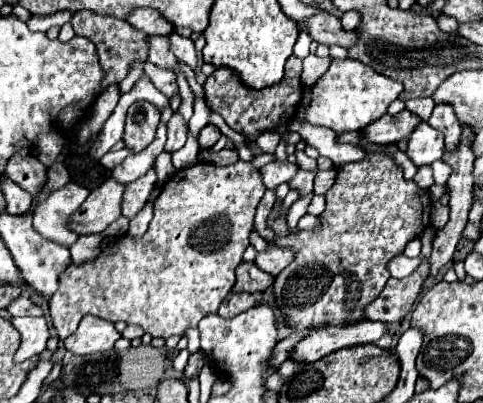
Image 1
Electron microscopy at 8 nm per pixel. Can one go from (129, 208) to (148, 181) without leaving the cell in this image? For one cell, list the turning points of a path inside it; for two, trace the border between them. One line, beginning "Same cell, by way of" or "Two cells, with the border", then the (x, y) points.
Same cell, by way of (142, 196)

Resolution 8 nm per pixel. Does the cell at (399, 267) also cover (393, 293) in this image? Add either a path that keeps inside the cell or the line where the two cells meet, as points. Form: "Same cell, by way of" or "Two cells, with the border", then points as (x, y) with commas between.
Two cells, with the border (391, 278), (404, 279), (405, 277), (412, 275), (419, 268), (419, 265), (421, 265), (421, 263), (424, 261), (424, 258)

